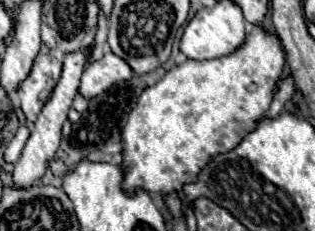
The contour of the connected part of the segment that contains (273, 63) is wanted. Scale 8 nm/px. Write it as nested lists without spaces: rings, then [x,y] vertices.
[[[255,24],[253,30],[247,32],[245,42],[235,52],[213,60],[185,60],[183,64],[177,64],[171,70],[167,70],[167,74],[155,86],[143,90],[143,94],[137,100],[137,106],[131,110],[123,128],[123,188],[127,192],[143,188],[147,192],[161,194],[177,190],[183,198],[183,184],[193,182],[195,174],[199,174],[199,170],[215,154],[223,150],[233,150],[243,140],[243,134],[251,132],[255,128],[255,122],[267,114],[283,66],[285,56],[281,58],[279,36],[267,32],[261,24]]]

